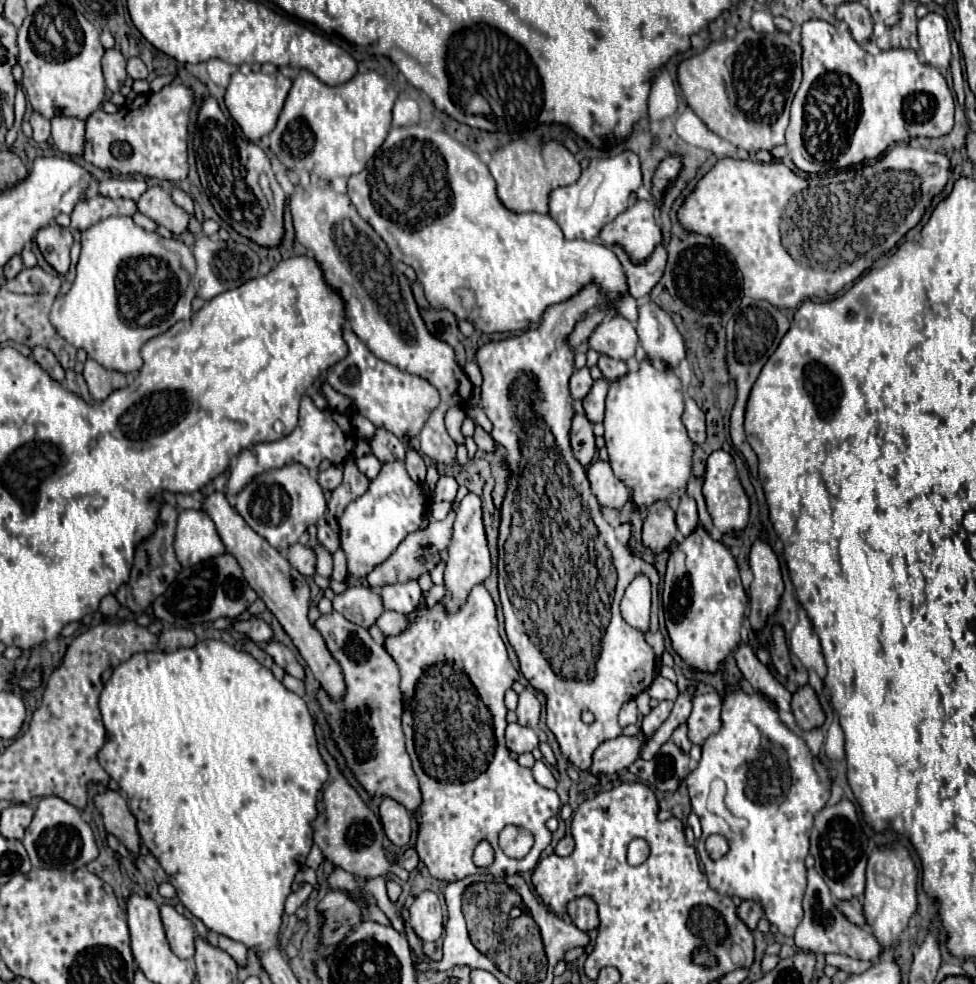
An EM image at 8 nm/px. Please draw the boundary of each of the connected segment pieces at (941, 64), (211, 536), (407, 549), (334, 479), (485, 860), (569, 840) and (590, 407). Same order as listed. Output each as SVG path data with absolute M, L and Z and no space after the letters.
M929 12L919 20L919 42L923 56L929 64L937 68L947 68L951 62L951 42L949 28L941 14Z
M183 510L177 520L175 552L183 566L193 566L225 552L213 520L201 510Z
M451 510L449 516L447 516L443 522L431 520L429 528L411 532L411 534L397 546L397 550L395 550L385 562L377 564L377 568L373 568L373 570L367 574L369 586L371 586L371 588L381 588L381 586L385 586L385 584L407 582L407 580L411 580L411 578L419 578L423 572L431 572L431 570L435 568L435 564L439 562L441 552L447 550L447 544L449 544L449 540L451 540L453 520L455 520L455 512Z
M335 464L323 472L319 472L319 484L323 486L323 490L333 490L341 484L341 478L343 478L343 466L341 464Z
M481 841L474 850L473 861L479 867L487 867L494 860L494 850L486 841Z
M567 834L559 844L557 844L557 848L555 848L555 854L557 856L569 856L571 852L573 852L573 848L575 848L575 842L573 842L573 836L571 834Z
M599 378L599 380L595 380L591 392L583 398L583 408L591 422L603 422L607 390L609 390L609 382L605 378Z

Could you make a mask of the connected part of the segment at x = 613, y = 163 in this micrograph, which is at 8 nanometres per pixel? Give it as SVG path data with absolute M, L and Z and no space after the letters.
M625 150L617 156L593 158L581 172L581 178L569 186L555 188L549 194L549 216L561 226L567 240L589 240L593 242L601 232L601 226L615 220L629 206L629 196L638 190L643 182L639 156Z

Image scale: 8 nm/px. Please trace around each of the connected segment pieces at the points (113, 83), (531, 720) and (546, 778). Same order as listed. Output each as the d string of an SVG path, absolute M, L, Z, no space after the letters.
M107 50L103 56L103 76L105 76L105 84L111 92L119 92L119 88L123 86L123 82L127 80L127 72L125 72L125 58L119 50Z
M523 690L519 694L519 706L517 706L519 724L529 726L529 728L537 728L539 714L541 714L541 704L539 704L537 696L533 692L529 692L529 690Z
M537 760L537 762L535 762L535 766L533 766L531 770L533 770L535 780L537 780L541 786L545 786L545 788L555 788L555 786L557 786L555 776L553 776L553 774L551 774L551 770L545 766L545 762Z

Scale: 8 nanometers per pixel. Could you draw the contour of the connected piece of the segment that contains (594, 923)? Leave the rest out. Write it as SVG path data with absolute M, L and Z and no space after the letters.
M581 896L581 898L571 900L567 904L567 914L573 920L573 924L583 932L591 932L591 930L599 928L597 904L589 896Z

